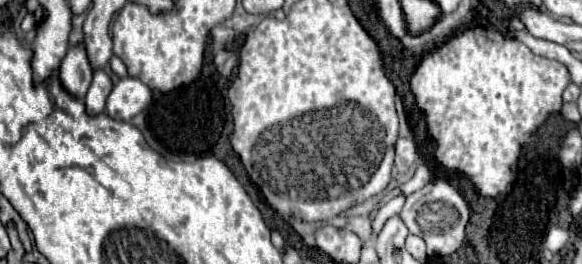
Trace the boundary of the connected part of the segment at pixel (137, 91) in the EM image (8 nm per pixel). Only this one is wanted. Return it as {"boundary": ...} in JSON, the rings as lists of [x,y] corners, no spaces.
{"boundary":[[[123,77],[113,85],[107,97],[107,115],[117,121],[129,121],[137,111],[151,103],[151,91],[135,77]]]}

